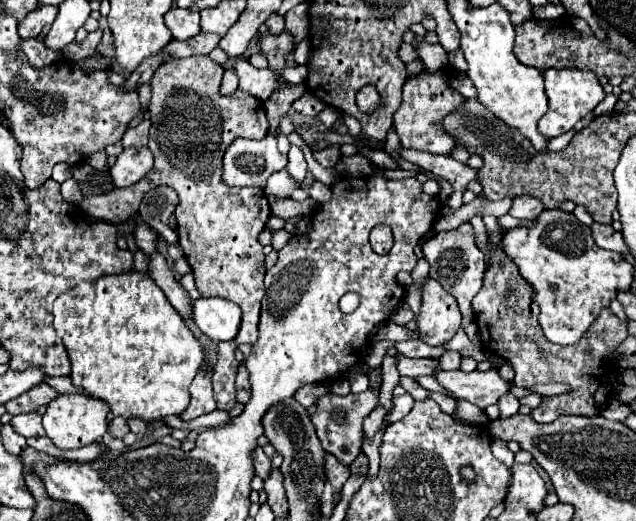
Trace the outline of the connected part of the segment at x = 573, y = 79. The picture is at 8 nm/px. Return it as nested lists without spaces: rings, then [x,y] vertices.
[[[578,68],[546,70],[544,72],[544,92],[548,96],[548,112],[540,118],[538,130],[546,138],[554,138],[554,136],[560,136],[560,134],[572,130],[574,124],[578,120],[582,120],[588,112],[592,112],[606,96],[596,74],[590,70],[578,70]]]

